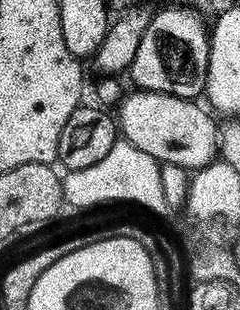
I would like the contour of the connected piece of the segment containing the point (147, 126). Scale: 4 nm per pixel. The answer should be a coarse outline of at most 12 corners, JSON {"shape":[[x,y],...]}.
{"shape":[[139,89],[118,131],[157,163],[217,158],[216,123],[199,102]]}

